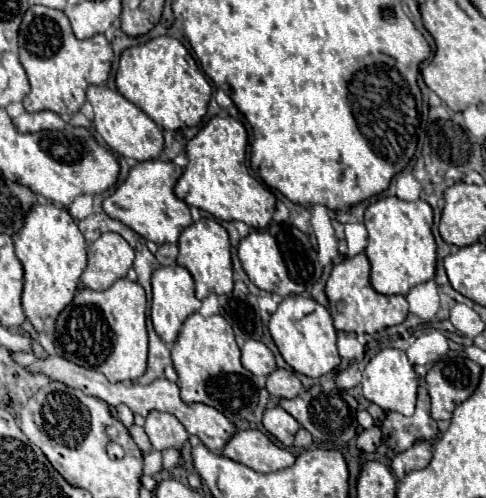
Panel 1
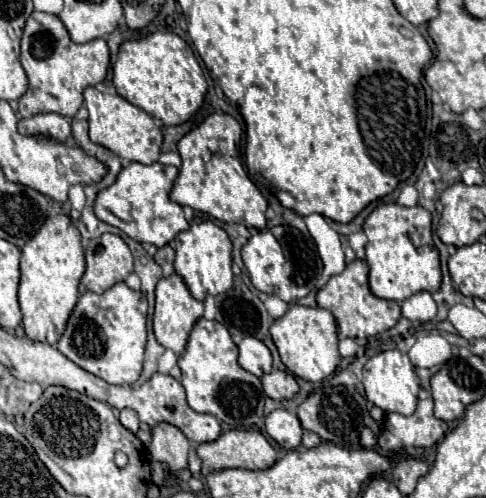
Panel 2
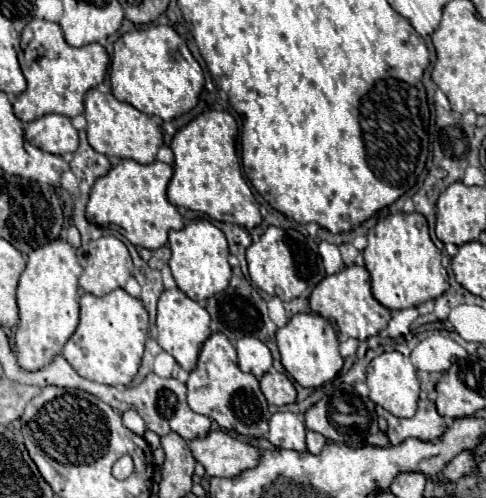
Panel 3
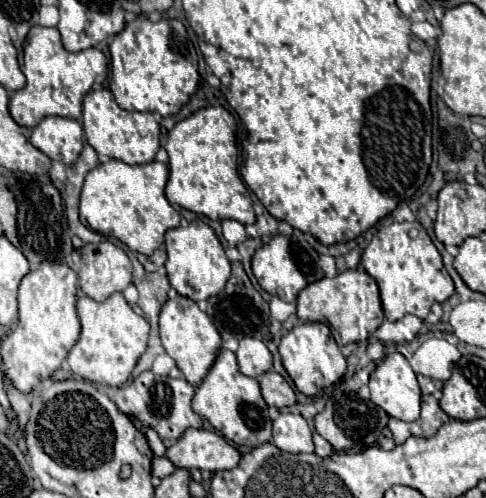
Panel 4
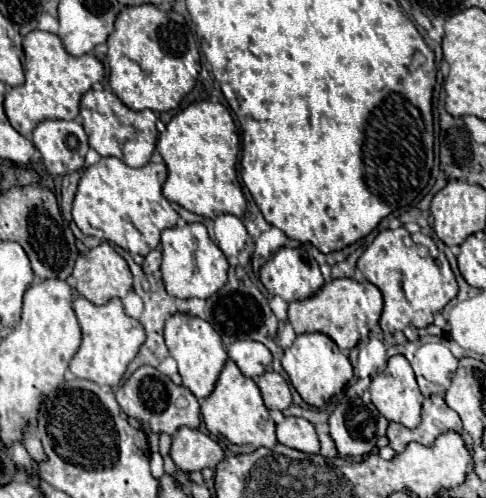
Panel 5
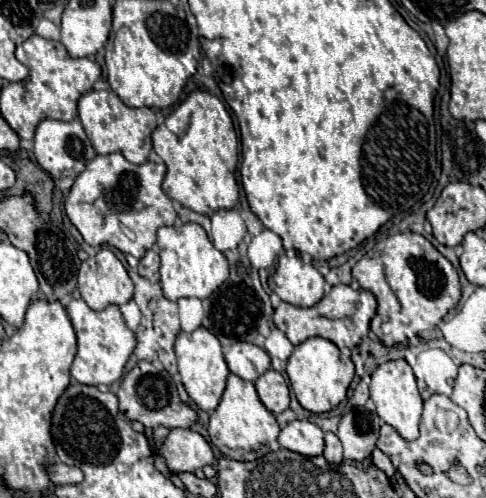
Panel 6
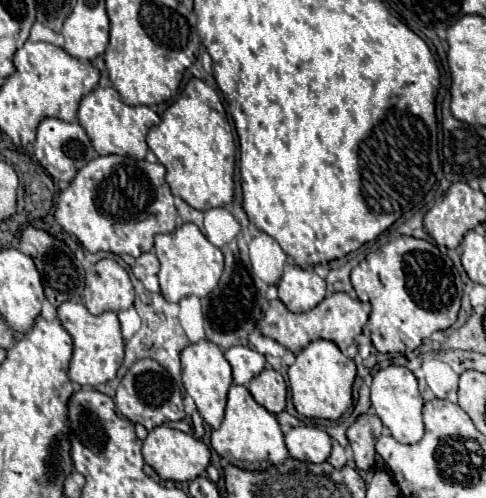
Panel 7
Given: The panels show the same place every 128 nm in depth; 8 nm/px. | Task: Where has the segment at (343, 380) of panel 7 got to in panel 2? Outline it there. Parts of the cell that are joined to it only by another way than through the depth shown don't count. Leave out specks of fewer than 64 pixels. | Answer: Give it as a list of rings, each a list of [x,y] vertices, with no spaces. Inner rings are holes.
[[[292,304],[284,316],[274,320],[270,328],[272,340],[280,352],[280,358],[284,366],[298,378],[308,382],[320,382],[326,376],[330,376],[342,356],[338,352],[338,332],[336,332],[336,320],[334,316],[324,308],[308,308],[300,304]]]

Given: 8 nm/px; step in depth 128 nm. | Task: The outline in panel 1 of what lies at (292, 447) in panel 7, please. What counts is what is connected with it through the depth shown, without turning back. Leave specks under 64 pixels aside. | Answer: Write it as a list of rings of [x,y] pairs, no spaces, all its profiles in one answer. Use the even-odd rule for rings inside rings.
[[[280,406],[268,408],[268,410],[264,412],[262,424],[264,424],[264,428],[266,428],[274,438],[278,438],[284,446],[292,446],[294,434],[296,434],[296,430],[300,428],[300,424],[296,422],[296,418],[290,416],[290,414],[288,414],[284,408],[280,408]]]

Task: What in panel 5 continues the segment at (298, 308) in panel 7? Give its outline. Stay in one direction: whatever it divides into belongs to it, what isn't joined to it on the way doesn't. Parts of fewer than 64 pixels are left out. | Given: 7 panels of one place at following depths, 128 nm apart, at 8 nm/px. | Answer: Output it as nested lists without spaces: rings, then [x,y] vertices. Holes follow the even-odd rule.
[[[280,248],[260,268],[260,282],[272,296],[292,302],[316,294],[324,284],[324,278],[312,256],[310,262],[306,262],[300,250]]]

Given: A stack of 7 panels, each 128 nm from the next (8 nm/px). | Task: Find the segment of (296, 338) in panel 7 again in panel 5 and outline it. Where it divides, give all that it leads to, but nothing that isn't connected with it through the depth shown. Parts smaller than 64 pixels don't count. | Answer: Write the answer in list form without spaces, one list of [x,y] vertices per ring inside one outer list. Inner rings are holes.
[[[336,278],[326,282],[314,296],[306,300],[290,302],[288,322],[296,334],[322,332],[330,336],[340,350],[350,350],[360,344],[370,334],[371,328],[378,324],[382,314],[382,294],[372,282],[358,282],[354,278]]]

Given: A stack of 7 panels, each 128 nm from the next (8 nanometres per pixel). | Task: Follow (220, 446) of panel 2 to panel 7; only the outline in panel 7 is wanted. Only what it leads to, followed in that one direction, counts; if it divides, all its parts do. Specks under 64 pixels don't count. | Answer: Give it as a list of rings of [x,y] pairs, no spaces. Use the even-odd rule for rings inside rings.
[[[158,426],[148,432],[142,446],[142,454],[144,454],[146,464],[150,464],[160,474],[162,480],[174,480],[174,482],[194,480],[210,464],[210,450],[202,440],[168,426]]]

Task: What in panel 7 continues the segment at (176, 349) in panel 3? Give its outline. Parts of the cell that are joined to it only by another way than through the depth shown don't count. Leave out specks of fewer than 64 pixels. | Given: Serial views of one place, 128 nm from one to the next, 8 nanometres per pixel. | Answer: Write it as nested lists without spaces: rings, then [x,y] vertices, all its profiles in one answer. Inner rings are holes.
[[[200,340],[200,344],[188,344],[184,348],[184,352],[180,354],[180,362],[182,362],[182,384],[186,388],[186,394],[196,402],[200,416],[212,428],[218,428],[224,418],[228,388],[234,382],[228,360],[224,358],[222,350],[216,344],[212,344],[210,340]]]

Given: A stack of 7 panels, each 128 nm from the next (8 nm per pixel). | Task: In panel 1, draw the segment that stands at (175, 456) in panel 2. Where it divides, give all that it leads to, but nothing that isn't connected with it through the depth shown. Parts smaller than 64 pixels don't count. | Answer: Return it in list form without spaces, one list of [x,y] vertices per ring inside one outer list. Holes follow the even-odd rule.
[[[152,410],[146,416],[146,424],[144,430],[150,438],[150,444],[156,450],[164,450],[164,448],[182,448],[184,442],[188,440],[188,432],[182,426],[182,422],[168,414],[168,412],[156,412]]]

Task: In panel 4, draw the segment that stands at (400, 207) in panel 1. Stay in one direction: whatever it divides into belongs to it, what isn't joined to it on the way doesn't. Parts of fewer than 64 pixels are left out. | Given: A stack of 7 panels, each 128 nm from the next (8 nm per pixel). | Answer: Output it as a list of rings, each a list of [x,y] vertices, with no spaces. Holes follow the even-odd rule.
[[[414,220],[414,222],[392,222],[390,226],[380,228],[362,254],[362,266],[376,280],[384,314],[392,322],[400,320],[404,314],[414,314],[414,316],[424,320],[434,302],[442,304],[454,294],[454,282],[452,282],[450,274],[444,270],[442,256],[418,220]]]

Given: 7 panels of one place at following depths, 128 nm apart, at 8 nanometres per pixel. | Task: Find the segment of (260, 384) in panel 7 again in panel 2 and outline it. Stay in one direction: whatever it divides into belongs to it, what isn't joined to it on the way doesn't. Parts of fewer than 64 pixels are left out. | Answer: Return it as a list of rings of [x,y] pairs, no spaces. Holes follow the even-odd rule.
[[[282,370],[264,374],[262,386],[266,396],[270,396],[272,400],[288,400],[288,398],[294,398],[298,392],[296,378],[290,372],[282,372]]]

